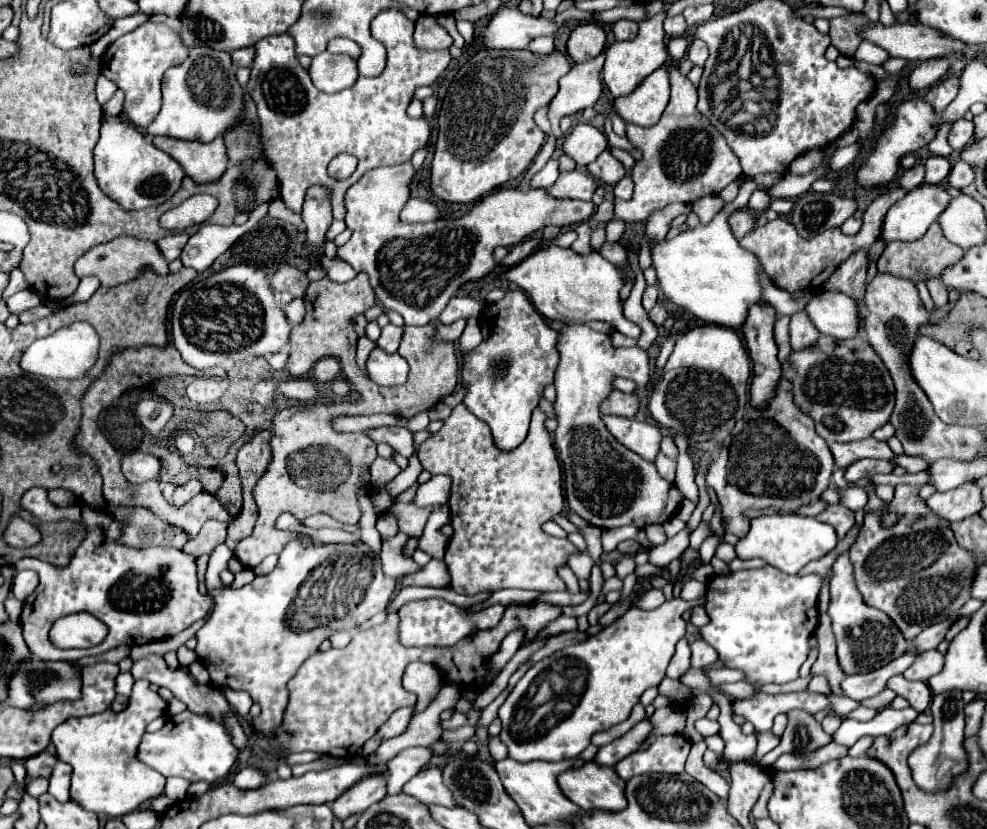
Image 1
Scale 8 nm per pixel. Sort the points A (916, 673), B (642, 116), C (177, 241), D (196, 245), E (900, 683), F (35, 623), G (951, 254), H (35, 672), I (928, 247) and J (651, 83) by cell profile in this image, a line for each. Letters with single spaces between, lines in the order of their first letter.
A
B J
C
D
E
F
G I
H

